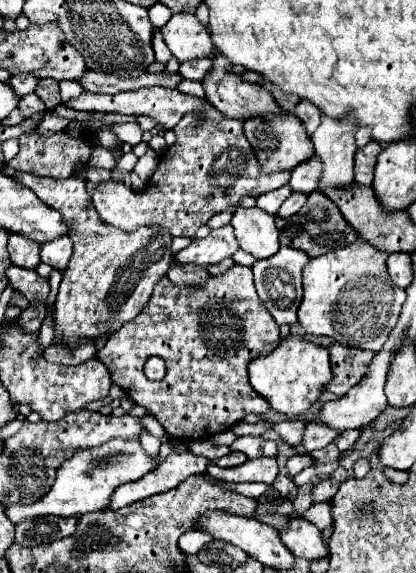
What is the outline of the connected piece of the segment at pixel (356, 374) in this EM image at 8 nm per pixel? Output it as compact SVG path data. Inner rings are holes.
M334 342L330 348L330 364L332 364L332 382L328 384L328 390L336 396L344 396L352 386L362 380L362 376L368 370L370 360L374 358L374 352L348 348L338 342Z

